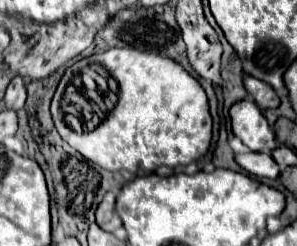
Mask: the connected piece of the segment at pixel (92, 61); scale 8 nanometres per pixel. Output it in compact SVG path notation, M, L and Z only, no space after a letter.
M132 47L94 53L68 67L52 99L52 117L66 143L108 171L153 172L160 166L188 165L204 157L212 141L212 117L202 85L176 61Z

